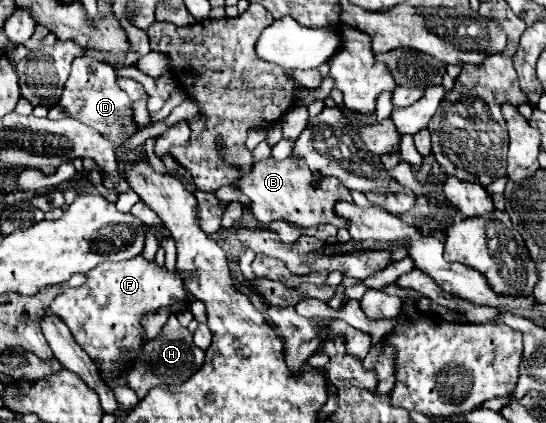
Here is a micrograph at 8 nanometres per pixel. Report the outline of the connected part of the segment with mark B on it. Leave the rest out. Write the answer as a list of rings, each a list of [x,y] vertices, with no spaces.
[[[290,157],[284,161],[266,159],[262,163],[256,163],[250,173],[246,173],[238,179],[240,189],[252,201],[252,205],[250,205],[252,215],[262,223],[282,219],[296,227],[326,225],[326,223],[330,223],[338,229],[348,227],[348,221],[344,221],[344,217],[340,217],[336,213],[334,205],[336,205],[336,201],[352,203],[350,191],[336,177],[324,177],[320,189],[310,189],[310,181],[312,181],[312,173],[304,167],[304,163],[302,161],[296,163]]]

